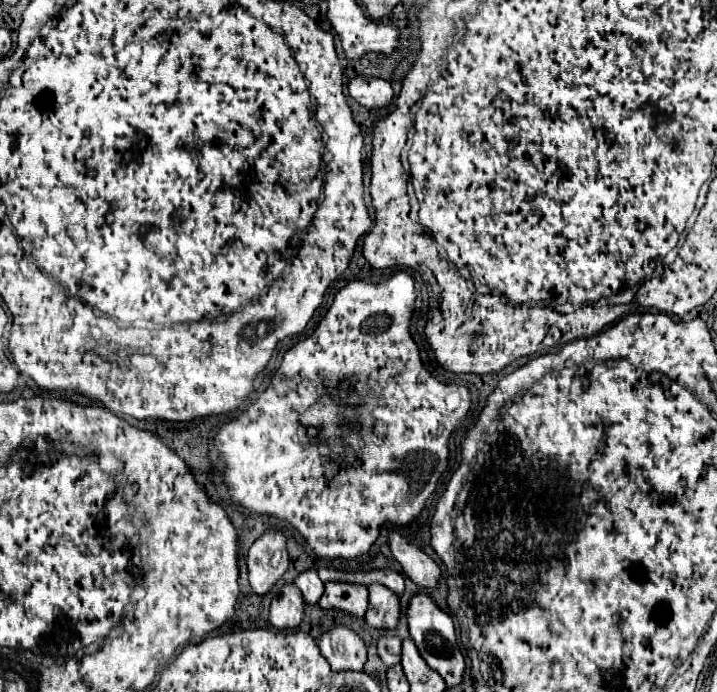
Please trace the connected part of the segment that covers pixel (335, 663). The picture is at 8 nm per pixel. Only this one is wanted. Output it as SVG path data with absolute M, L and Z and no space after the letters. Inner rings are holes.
M338 625L324 633L318 641L318 647L332 671L362 671L366 663L366 645L348 627Z

